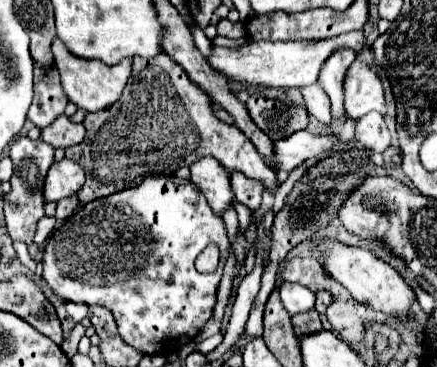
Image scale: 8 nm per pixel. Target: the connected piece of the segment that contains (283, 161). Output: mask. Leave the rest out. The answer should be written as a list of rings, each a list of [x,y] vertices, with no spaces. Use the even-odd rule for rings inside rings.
[[[346,120],[344,128],[336,139],[328,136],[316,136],[308,130],[300,130],[292,134],[290,138],[276,140],[274,142],[274,156],[276,156],[276,174],[280,182],[286,180],[288,172],[292,172],[296,166],[304,164],[306,160],[324,160],[330,156],[335,147],[342,142],[354,140],[354,120]]]

